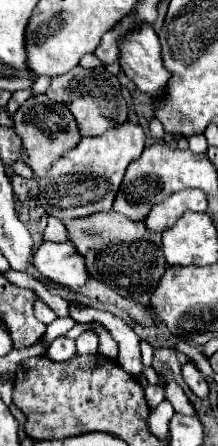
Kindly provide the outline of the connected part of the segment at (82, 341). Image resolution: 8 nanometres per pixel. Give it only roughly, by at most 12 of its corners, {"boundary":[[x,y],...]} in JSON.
{"boundary":[[87,330],[77,338],[79,354],[97,354],[99,336]]}

